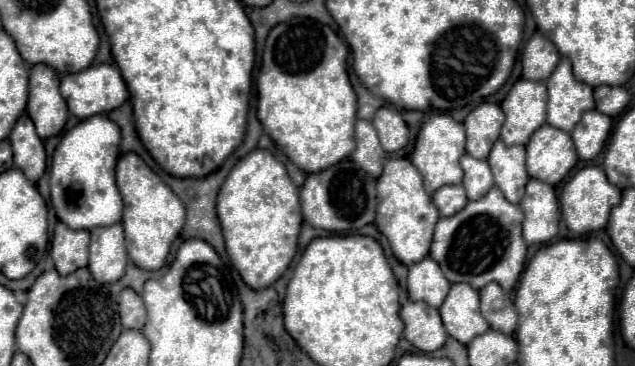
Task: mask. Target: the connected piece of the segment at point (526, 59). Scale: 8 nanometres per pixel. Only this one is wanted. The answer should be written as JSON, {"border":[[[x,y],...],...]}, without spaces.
{"border":[[[536,33],[522,51],[522,77],[530,81],[546,81],[558,65],[560,53],[546,35]]]}

